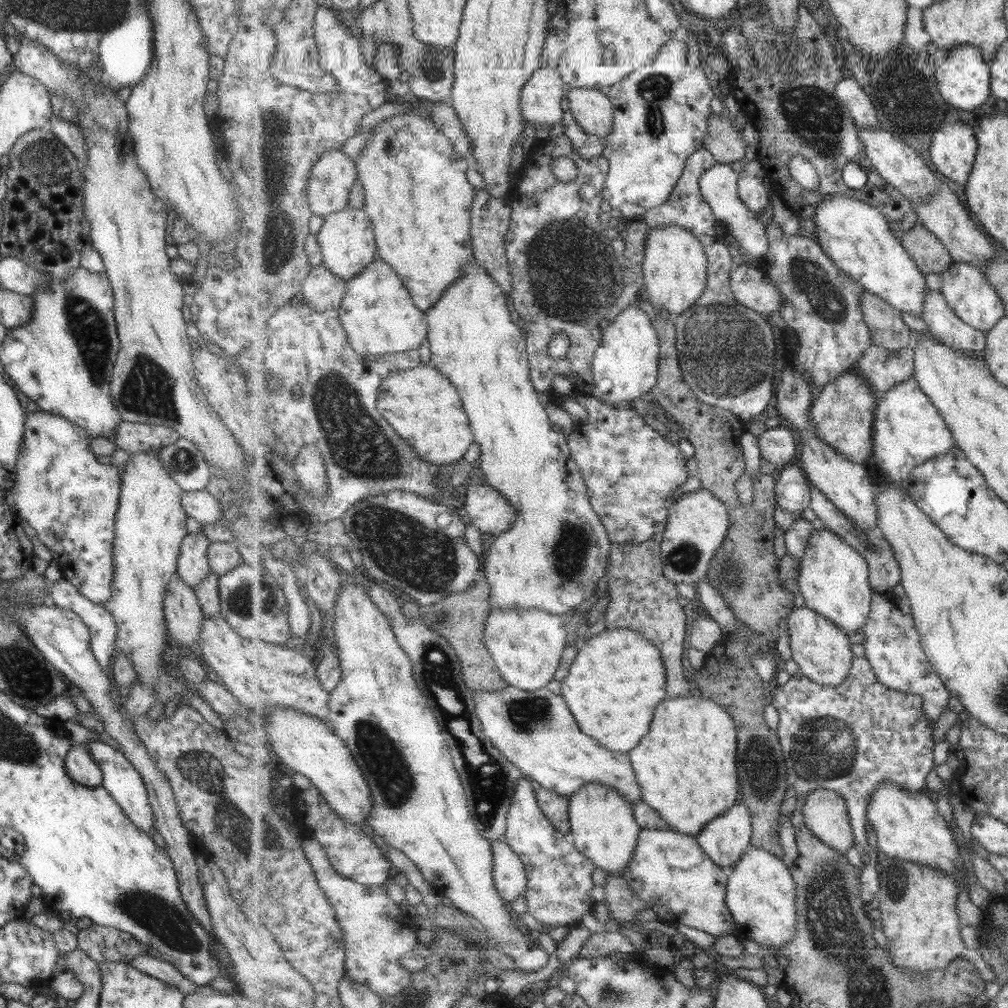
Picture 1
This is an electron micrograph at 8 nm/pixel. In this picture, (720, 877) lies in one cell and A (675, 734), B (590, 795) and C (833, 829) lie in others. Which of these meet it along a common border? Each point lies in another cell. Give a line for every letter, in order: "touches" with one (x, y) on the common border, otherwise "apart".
A: touches (682, 833)
B: touches (634, 852)
C: apart

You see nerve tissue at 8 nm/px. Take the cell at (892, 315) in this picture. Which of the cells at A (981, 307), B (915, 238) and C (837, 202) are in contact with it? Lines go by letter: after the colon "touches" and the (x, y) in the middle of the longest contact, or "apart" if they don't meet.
A: apart
B: apart
C: touches (884, 299)

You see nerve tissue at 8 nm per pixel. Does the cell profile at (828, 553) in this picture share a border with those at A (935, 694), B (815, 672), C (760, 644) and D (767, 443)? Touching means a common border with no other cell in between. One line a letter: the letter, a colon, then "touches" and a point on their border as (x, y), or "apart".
A: touches (868, 617)
B: touches (830, 619)
C: apart
D: apart

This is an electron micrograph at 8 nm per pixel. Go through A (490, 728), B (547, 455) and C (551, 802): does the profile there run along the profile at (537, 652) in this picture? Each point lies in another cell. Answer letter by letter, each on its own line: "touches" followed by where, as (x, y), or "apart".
A: touches (525, 689)
B: touches (530, 607)
C: apart

